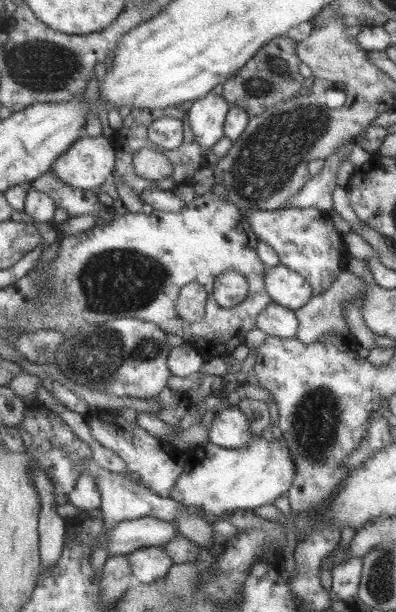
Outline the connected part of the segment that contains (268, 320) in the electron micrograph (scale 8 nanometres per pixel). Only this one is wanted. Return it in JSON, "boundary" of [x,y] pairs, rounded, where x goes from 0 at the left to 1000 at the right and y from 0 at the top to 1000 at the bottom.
{"boundary":[[[679,493],[679,498],[649,516],[646,534],[679,549],[735,552],[750,547],[753,521],[740,507]]]}

